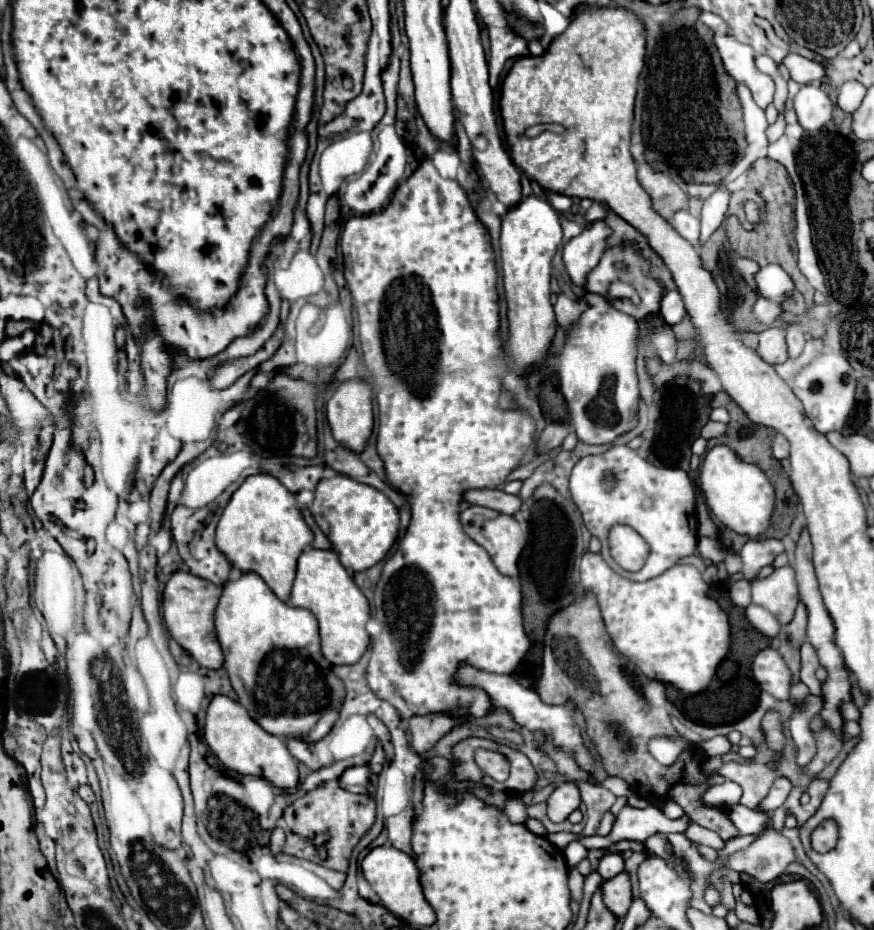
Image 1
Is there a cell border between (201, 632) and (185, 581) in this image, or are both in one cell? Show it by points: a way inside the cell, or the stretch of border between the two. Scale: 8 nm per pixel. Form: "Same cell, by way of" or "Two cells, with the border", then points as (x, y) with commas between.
Same cell, by way of (190, 618), (172, 590)

